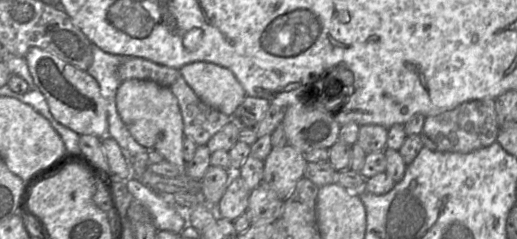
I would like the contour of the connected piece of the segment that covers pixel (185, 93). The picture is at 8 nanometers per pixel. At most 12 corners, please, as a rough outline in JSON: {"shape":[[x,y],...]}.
{"shape":[[182,75],[169,88],[184,136],[207,144],[231,116],[205,104]]}

